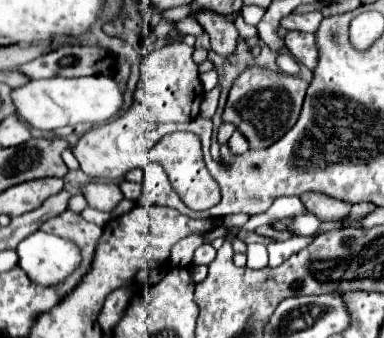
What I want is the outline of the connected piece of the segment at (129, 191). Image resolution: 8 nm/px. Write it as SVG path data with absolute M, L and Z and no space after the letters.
M122 180L118 186L120 186L120 190L122 190L124 198L128 198L128 200L132 200L132 202L136 202L136 200L140 198L140 194L142 194L142 184L136 184L136 182L126 182L126 180Z

